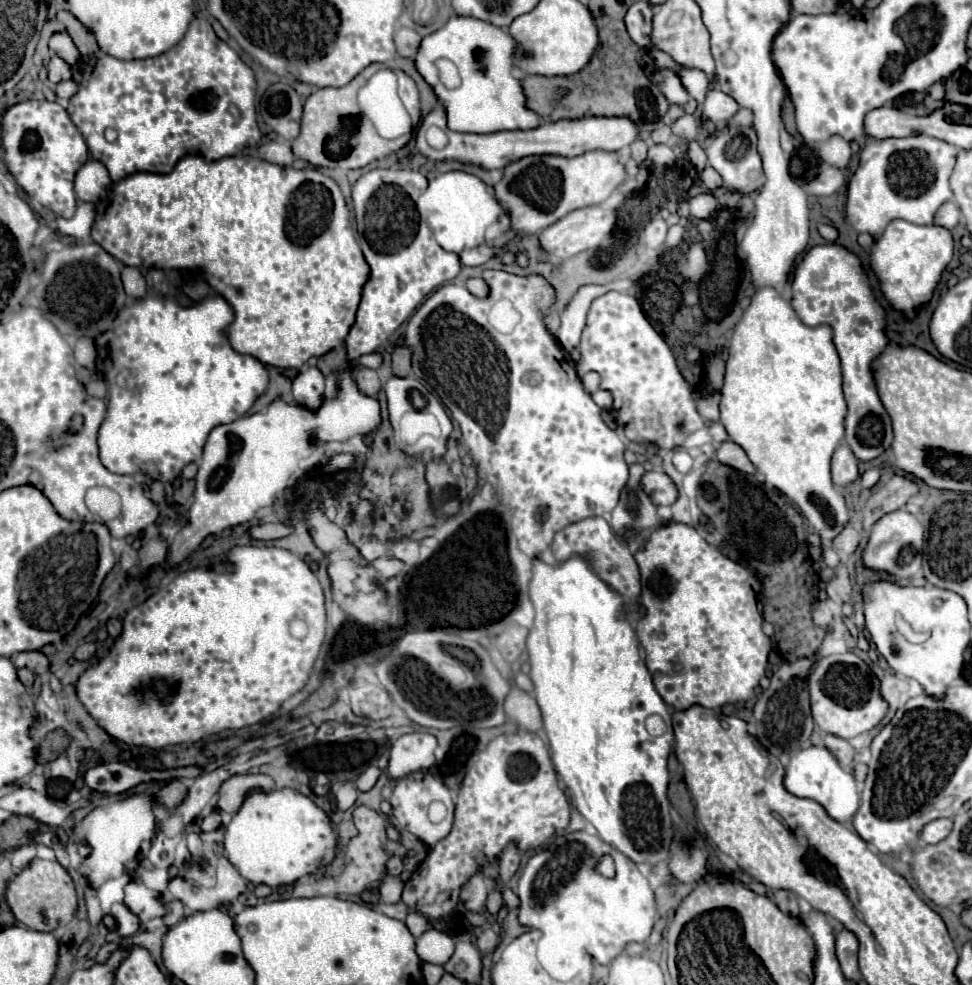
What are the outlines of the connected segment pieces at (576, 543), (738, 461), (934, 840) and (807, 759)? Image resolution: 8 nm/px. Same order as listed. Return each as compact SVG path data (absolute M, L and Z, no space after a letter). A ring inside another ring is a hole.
M586 518L580 520L576 524L570 524L568 528L560 530L554 540L552 540L552 550L556 554L558 560L566 560L572 554L584 554L590 558L592 568L598 572L598 576L616 592L620 592L624 598L630 598L632 604L638 602L640 596L640 574L638 574L638 566L636 560L626 544L626 540L616 538L610 532L610 526L606 524L606 520L602 518Z
M728 440L728 442L724 442L724 444L720 446L720 450L718 450L718 460L720 460L722 464L728 464L728 466L740 470L740 472L746 472L746 474L754 474L754 472L756 472L756 468L754 468L752 462L748 460L746 452L744 452L736 442L732 442L732 440Z
M940 818L940 820L934 820L930 824L926 824L926 828L922 830L922 844L928 846L928 844L938 844L940 840L944 840L948 834L952 832L952 820L948 818Z
M810 746L790 756L788 766L784 768L784 788L794 796L816 800L838 822L848 822L860 806L854 776L846 772L836 760L836 756L832 756L832 752L828 752L828 748L824 746Z

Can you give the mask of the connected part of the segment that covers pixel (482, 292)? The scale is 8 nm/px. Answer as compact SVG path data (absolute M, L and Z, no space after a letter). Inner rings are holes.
M470 278L470 280L466 282L466 288L468 288L474 296L478 296L478 298L488 296L488 284L486 284L482 278Z

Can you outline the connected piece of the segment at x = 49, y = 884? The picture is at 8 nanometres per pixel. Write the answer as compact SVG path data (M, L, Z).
M32 860L28 868L24 868L16 878L10 880L6 898L16 920L38 932L52 932L58 926L68 924L78 910L78 896L70 874L52 860Z

